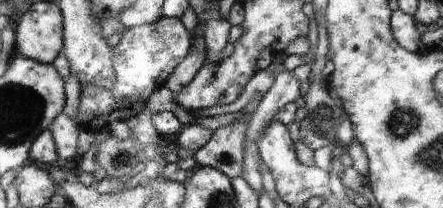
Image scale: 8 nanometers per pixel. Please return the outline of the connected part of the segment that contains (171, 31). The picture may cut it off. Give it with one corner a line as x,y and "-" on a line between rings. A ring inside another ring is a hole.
161,16
153,23
127,29
122,33
120,42
112,48
115,54
116,80
111,89
83,85
80,104
73,121
85,131
107,130
113,121
129,119
147,112
147,97
165,83
165,79
179,67
181,60
189,55
189,33
181,18
-
145,107
145,109
143,109

